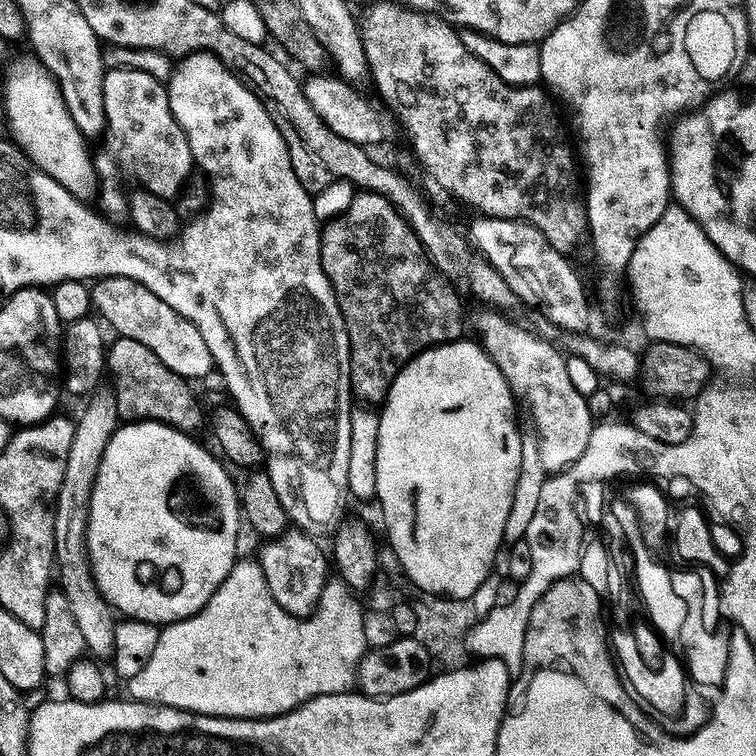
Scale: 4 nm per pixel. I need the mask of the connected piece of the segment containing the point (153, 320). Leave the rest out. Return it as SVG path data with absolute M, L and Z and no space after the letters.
M105 276L97 279L91 285L90 291L93 309L97 313L101 312L99 315L103 323L109 329L112 327L116 336L134 338L134 342L142 342L142 346L154 350L154 354L158 354L158 358L162 358L162 362L166 362L166 366L170 366L174 374L189 381L196 382L199 376L208 376L211 372L213 375L214 361L210 346L206 346L206 338L202 338L198 326L178 314L174 306L162 302L158 294L125 276Z

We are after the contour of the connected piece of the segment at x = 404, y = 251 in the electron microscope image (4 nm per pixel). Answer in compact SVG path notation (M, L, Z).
M367 190L357 191L356 196L346 206L346 210L340 216L327 221L323 225L320 234L320 253L322 254L322 266L332 283L332 289L336 291L336 297L342 310L342 318L346 322L346 330L352 347L352 386L357 395L364 395L368 402L380 402L387 396L394 378L425 348L433 348L436 344L449 344L452 340L461 339L464 332L464 304L460 301L461 293L457 291L451 280L444 273L440 272L432 263L415 230L408 224L408 219L396 208L391 201L387 200L380 192L369 192Z

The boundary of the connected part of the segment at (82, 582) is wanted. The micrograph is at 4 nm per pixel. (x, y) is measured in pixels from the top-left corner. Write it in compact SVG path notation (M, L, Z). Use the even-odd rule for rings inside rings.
M104 386L87 401L84 413L76 420L74 442L66 454L66 470L62 470L62 490L58 490L54 510L54 546L59 587L70 598L70 610L78 618L78 630L82 630L84 644L93 657L111 657L114 650L114 630L118 623L117 613L108 599L101 594L88 557L88 519L94 482L98 478L98 466L102 466L102 454L121 423L116 405L116 394L111 387Z

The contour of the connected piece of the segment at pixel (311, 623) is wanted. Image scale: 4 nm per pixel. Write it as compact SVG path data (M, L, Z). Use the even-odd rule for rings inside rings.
M237 559L236 565L230 570L230 574L226 574L222 586L218 586L218 590L212 595L210 602L206 602L206 606L202 606L202 610L198 610L190 618L176 620L173 624L166 624L160 628L158 646L154 646L154 654L150 654L146 666L142 666L142 670L138 670L138 674L134 674L134 678L126 681L127 695L133 700L141 700L147 704L181 708L187 712L197 712L203 716L225 716L239 720L267 720L269 716L281 716L298 706L302 706L310 698L318 698L322 694L342 694L343 692L353 691L358 684L360 663L365 652L369 649L366 630L364 629L366 612L365 609L360 609L360 604L356 600L359 600L357 593L353 592L352 587L345 580L332 578L329 579L328 585L322 590L322 598L312 615L303 618L291 616L274 598L266 580L266 574L262 572L259 559Z

